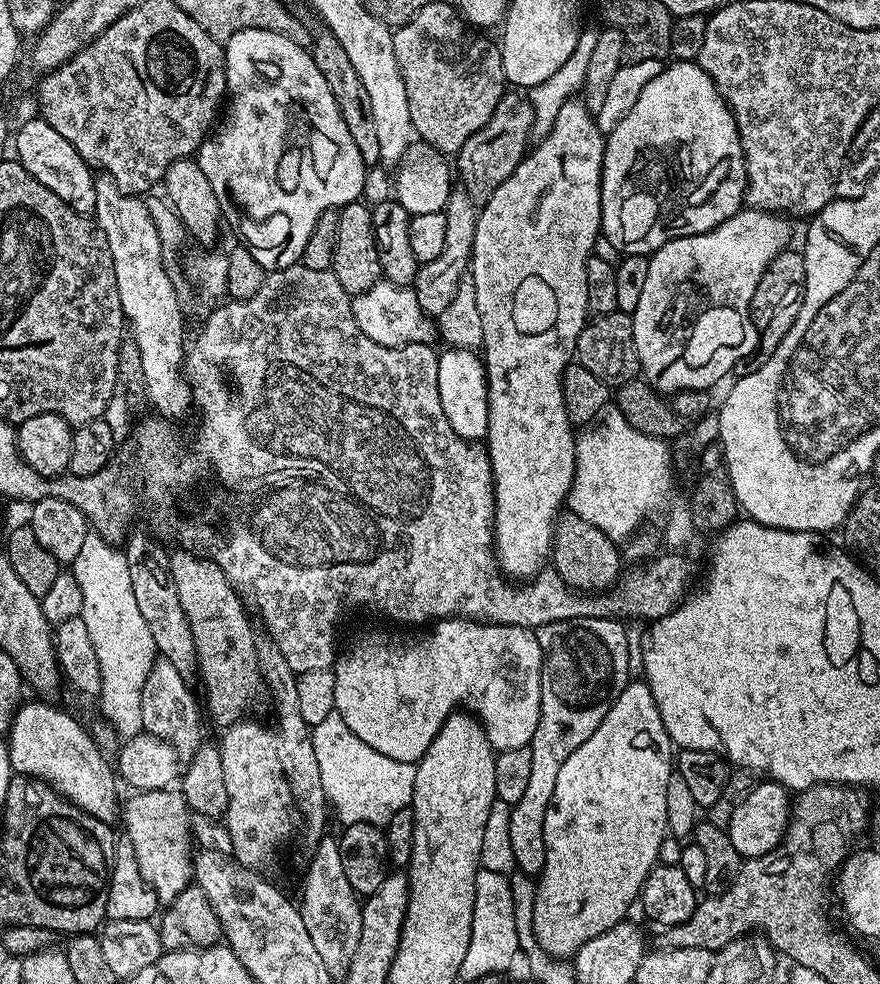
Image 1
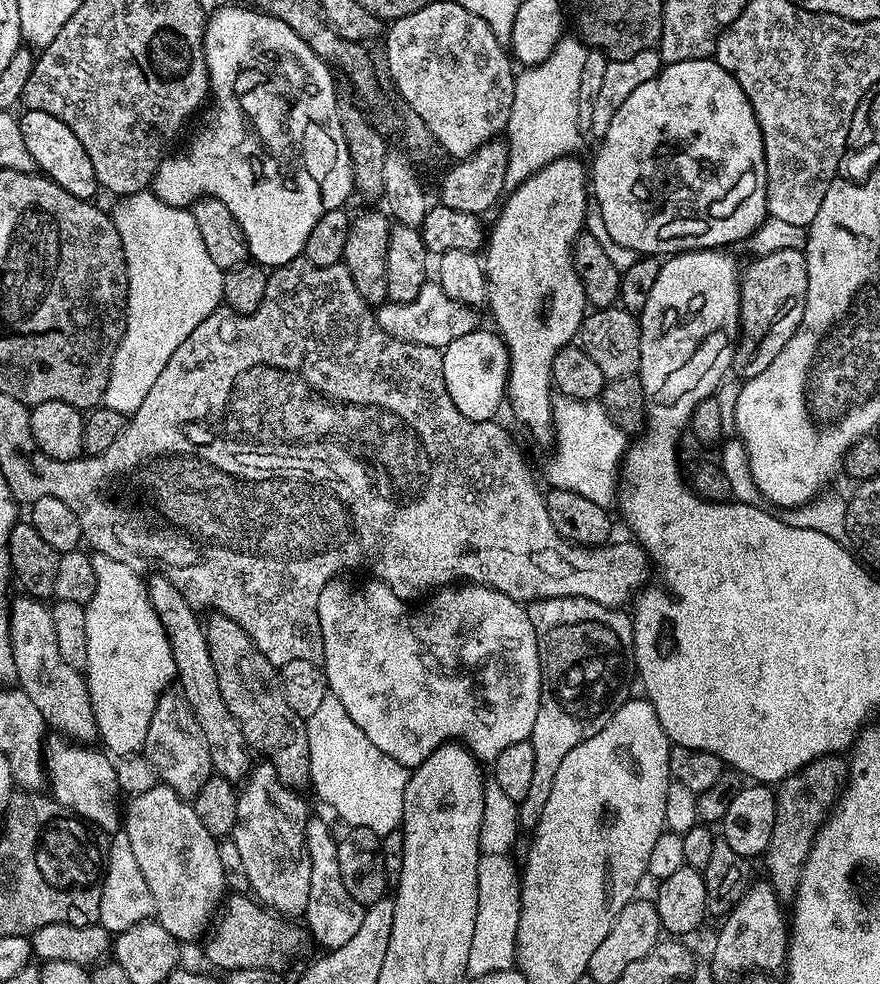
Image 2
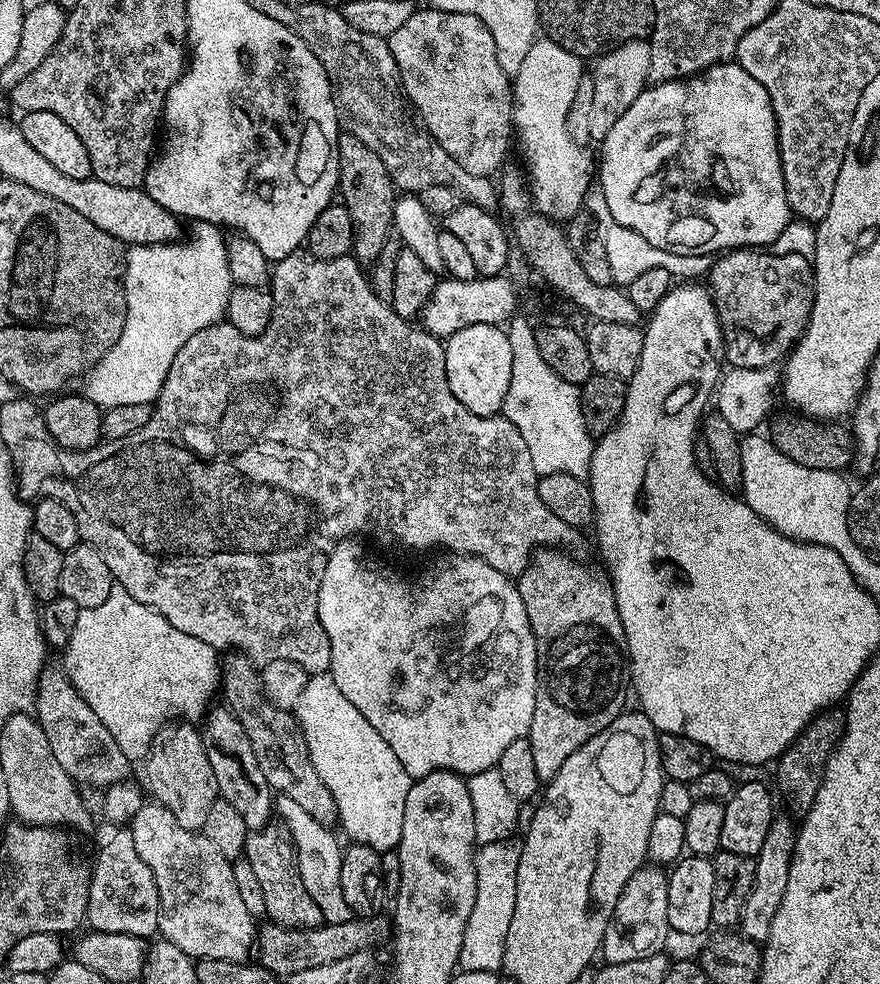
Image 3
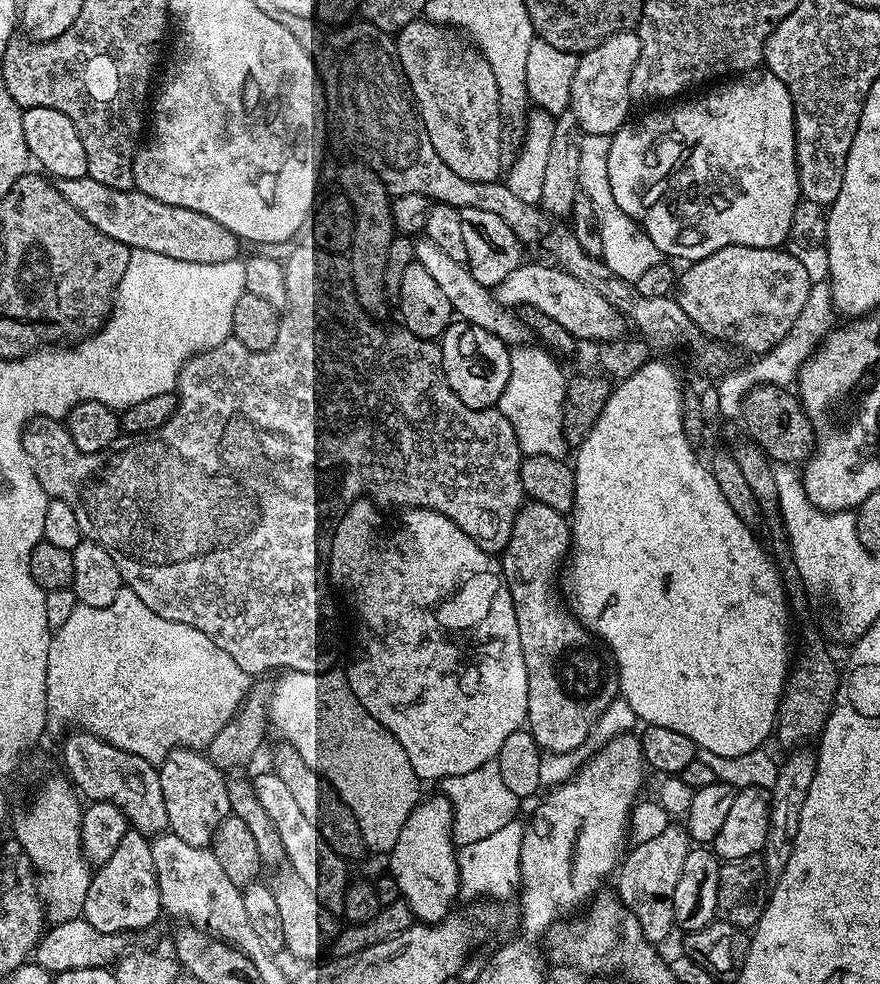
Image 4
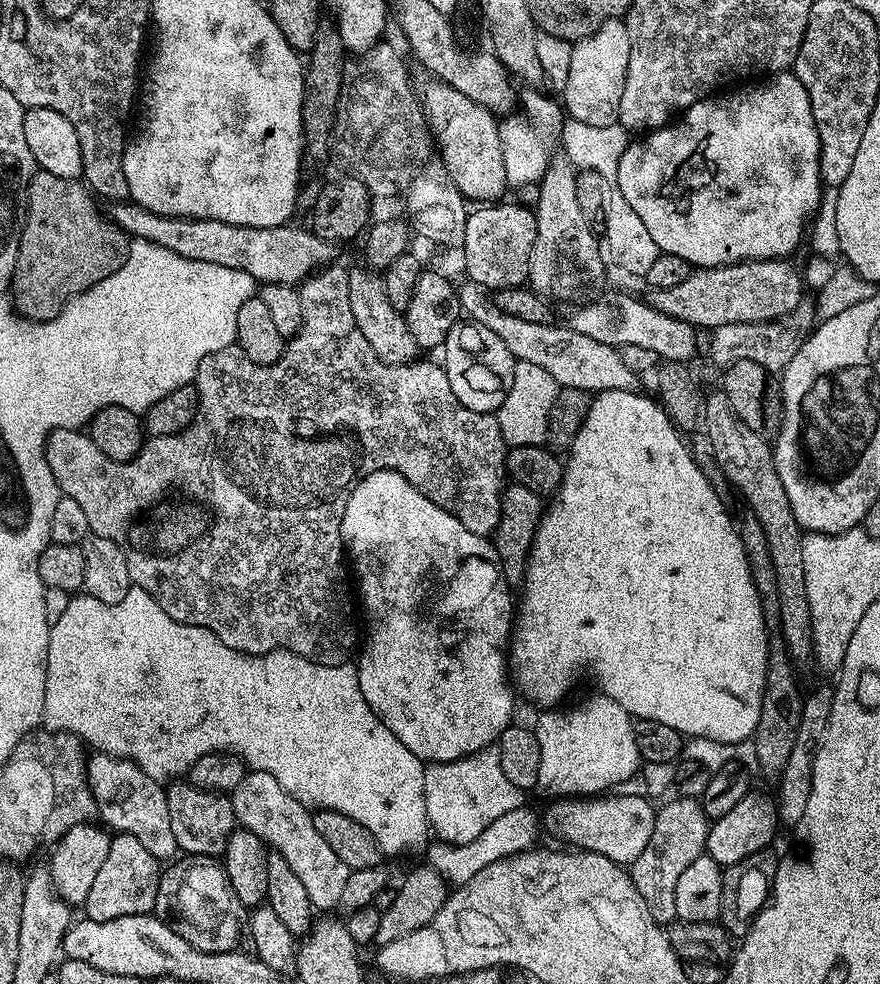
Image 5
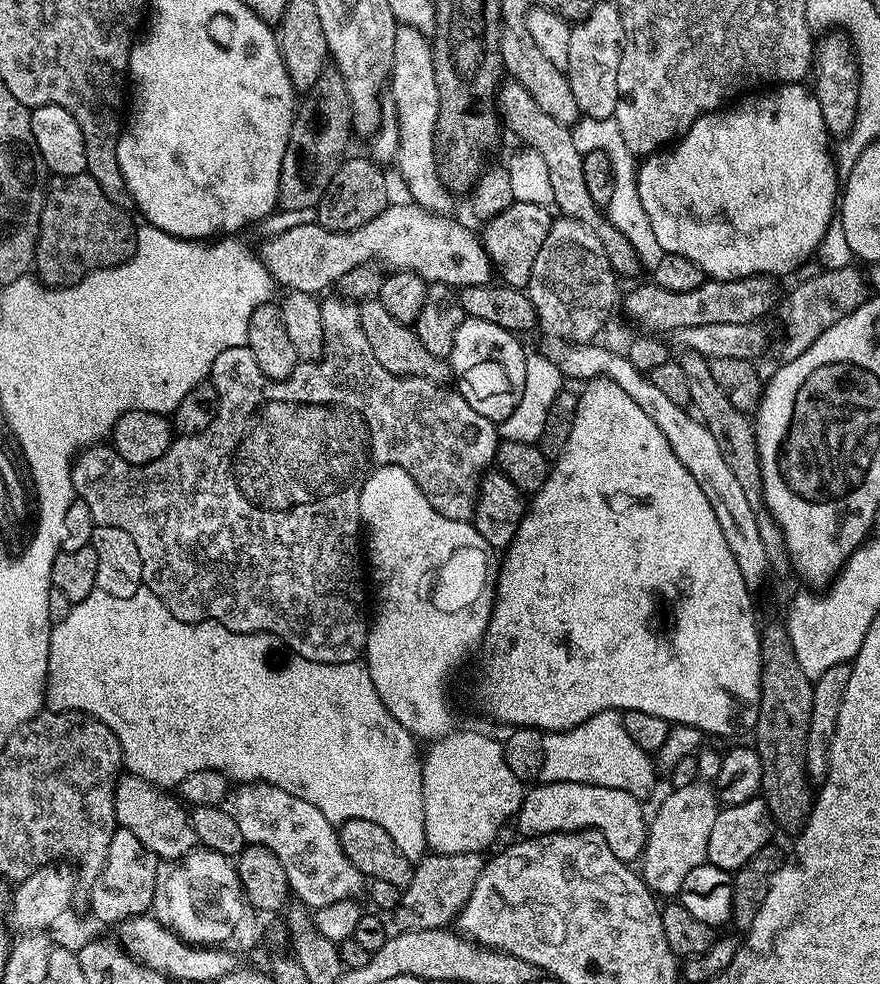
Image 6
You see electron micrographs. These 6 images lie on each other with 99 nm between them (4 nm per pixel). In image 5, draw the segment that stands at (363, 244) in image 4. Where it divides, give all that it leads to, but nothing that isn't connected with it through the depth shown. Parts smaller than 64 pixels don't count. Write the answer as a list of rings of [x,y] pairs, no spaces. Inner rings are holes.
[[[367,267],[352,268],[348,273],[350,282],[350,314],[354,314],[354,322],[358,322],[358,330],[362,330],[362,338],[370,342],[370,350],[378,354],[378,358],[387,364],[410,364],[421,355],[422,350],[414,342],[414,334],[410,334],[410,326],[404,321],[403,312],[390,306],[390,298],[386,298],[386,286],[383,275],[369,270]]]

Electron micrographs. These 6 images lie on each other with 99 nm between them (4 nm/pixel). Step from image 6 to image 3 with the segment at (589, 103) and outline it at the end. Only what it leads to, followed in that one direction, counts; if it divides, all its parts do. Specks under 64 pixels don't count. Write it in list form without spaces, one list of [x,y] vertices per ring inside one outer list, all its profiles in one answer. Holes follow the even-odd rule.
[[[627,40],[624,44],[617,44],[595,57],[590,75],[594,78],[594,110],[590,114],[590,134],[592,140],[599,142],[604,135],[630,110],[634,98],[642,94],[642,90],[649,83],[650,74],[650,46],[648,40]]]

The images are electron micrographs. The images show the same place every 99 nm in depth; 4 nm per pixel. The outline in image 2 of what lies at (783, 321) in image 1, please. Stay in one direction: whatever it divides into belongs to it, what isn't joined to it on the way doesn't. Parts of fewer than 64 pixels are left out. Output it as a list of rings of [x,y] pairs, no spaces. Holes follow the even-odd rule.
[[[799,247],[780,248],[777,252],[768,252],[760,256],[747,269],[743,269],[740,278],[740,339],[736,345],[736,353],[732,359],[731,375],[740,376],[741,381],[754,378],[782,354],[786,342],[798,330],[802,322],[802,314],[806,310],[806,294],[808,293],[808,271],[806,258]]]

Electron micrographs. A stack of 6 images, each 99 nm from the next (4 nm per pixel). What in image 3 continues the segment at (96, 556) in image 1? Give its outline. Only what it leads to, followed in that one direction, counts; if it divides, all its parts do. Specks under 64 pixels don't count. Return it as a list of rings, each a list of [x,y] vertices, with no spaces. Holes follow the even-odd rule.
[[[119,586],[113,587],[110,598],[106,598],[106,602],[102,602],[102,606],[81,608],[78,622],[74,622],[74,634],[70,634],[70,642],[62,649],[62,656],[64,656],[64,661],[62,661],[64,673],[70,678],[74,690],[78,690],[78,694],[82,694],[82,698],[86,698],[90,710],[94,710],[94,714],[98,714],[102,726],[106,726],[106,730],[110,730],[114,742],[118,742],[118,747],[122,749],[122,754],[126,754],[129,762],[143,761],[154,742],[154,734],[162,725],[169,723],[173,718],[183,718],[188,722],[196,722],[207,713],[213,703],[212,695],[215,692],[217,695],[218,692],[220,665],[222,663],[217,649],[211,648],[209,644],[198,638],[190,638],[190,634],[182,634],[182,630],[178,630],[178,626],[170,626],[170,622],[166,622],[166,618],[162,618],[162,614],[158,614],[150,606],[142,606],[142,602],[138,602],[138,598],[134,598],[125,588]]]

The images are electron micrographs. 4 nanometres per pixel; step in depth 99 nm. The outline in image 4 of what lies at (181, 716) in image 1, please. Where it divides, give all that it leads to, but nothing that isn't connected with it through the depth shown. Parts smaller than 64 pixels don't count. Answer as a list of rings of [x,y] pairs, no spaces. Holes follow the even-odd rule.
[[[175,748],[170,750],[170,754],[166,754],[166,758],[161,760],[158,765],[158,771],[160,774],[160,781],[162,782],[162,802],[166,802],[166,818],[168,819],[168,828],[170,832],[182,839],[189,846],[196,846],[207,848],[211,845],[212,840],[216,837],[216,831],[218,826],[222,826],[222,822],[226,817],[232,815],[232,807],[230,806],[230,794],[226,794],[226,776],[221,772],[218,766],[214,766],[214,762],[210,762],[207,755],[203,751],[195,748]]]

